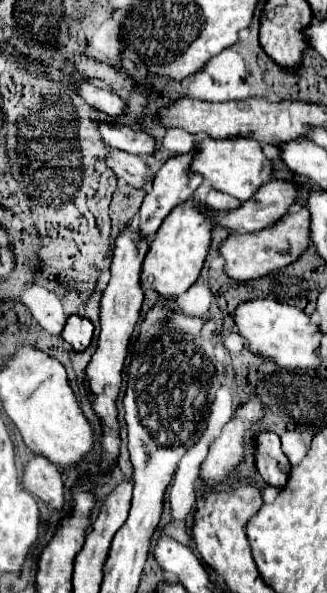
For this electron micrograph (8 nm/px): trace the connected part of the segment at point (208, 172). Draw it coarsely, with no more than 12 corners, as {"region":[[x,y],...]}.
{"region":[[198,139],[190,171],[210,209],[240,207],[272,179],[260,143]]}

